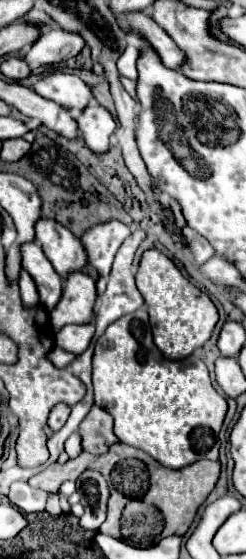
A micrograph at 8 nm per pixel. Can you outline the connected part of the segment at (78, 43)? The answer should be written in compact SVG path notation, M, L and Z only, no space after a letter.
M49 26L41 32L39 40L31 46L31 50L25 54L25 60L41 62L41 64L55 64L63 62L67 58L77 56L85 46L85 40L77 32L69 32L61 26Z

